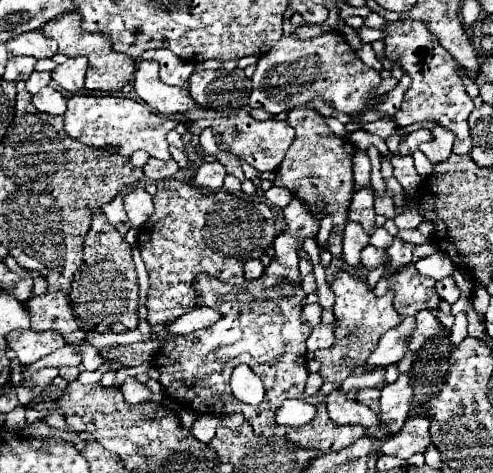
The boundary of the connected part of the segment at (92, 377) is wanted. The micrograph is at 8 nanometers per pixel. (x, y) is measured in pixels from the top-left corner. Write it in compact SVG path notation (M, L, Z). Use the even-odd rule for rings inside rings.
M104 361L104 365L100 367L100 369L96 369L96 371L82 371L82 373L78 376L78 381L82 383L82 385L92 385L92 383L98 383L100 379L102 379L102 375L110 369L114 365L114 361Z

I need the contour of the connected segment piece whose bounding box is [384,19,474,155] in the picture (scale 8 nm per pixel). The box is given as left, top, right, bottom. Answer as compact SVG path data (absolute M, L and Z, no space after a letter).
M402 19L396 23L388 23L384 33L386 33L384 43L386 43L388 59L392 59L392 61L398 59L402 63L402 69L412 75L412 85L404 93L402 107L394 115L396 125L406 127L412 123L436 121L456 135L454 153L470 155L472 141L470 141L468 118L474 109L474 103L464 89L464 83L458 73L458 63L438 43L438 39L434 35L430 35L430 31L424 23L418 23L412 19Z

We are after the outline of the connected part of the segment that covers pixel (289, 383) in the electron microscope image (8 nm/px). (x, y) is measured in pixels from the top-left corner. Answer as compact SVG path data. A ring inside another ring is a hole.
M292 199L284 209L284 231L274 239L274 259L272 263L266 267L264 277L260 277L258 281L250 281L246 283L246 287L232 287L232 285L224 285L220 283L216 277L210 275L198 275L194 281L196 291L200 293L200 301L198 305L206 305L206 307L214 307L222 311L222 319L202 331L194 331L190 335L184 337L176 337L174 341L166 343L154 357L154 367L160 373L160 383L166 389L166 395L170 399L176 399L180 403L184 403L186 407L190 407L192 411L200 413L200 415L208 415L208 413L216 413L216 415L226 415L226 413L244 413L244 417L250 421L250 425L254 427L254 433L264 437L264 440L272 437L281 437L293 443L298 443L298 447L318 447L318 453L324 455L328 451L342 451L350 445L356 443L356 439L360 439L364 435L362 427L348 427L348 425L336 425L328 419L326 413L326 405L318 403L318 399L304 395L304 385L306 385L306 377L308 377L308 367L306 367L306 339L310 335L310 327L306 327L302 323L302 311L300 311L300 303L304 301L304 291L300 287L300 273L298 273L298 263L300 263L300 239L308 239L308 237L316 237L320 221L318 221L318 213L312 213L310 207L306 207L306 203L302 203L300 199ZM280 281L288 281L296 287L296 293L292 299L284 299L274 285L278 285ZM238 363L246 363L250 365L260 379L264 381L266 387L266 397L258 407L246 405L242 401L238 401L232 391L230 391L230 375L234 371L234 367ZM284 399L302 399L302 401L310 401L316 405L316 419L312 419L308 425L304 427L280 427L274 423L274 413L276 409L282 405Z

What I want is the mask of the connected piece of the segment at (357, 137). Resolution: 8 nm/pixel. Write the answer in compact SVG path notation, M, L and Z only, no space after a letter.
M364 130L354 132L354 145L356 148L367 150L369 146L375 146L381 155L388 154L389 149L386 142L377 135L369 134Z

